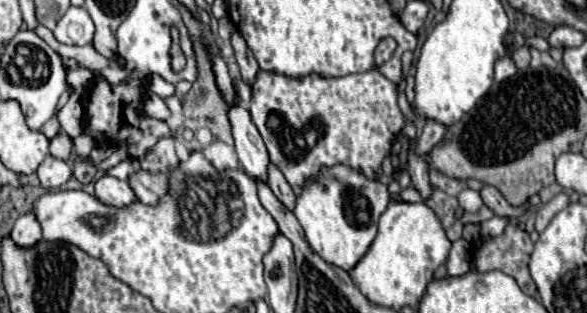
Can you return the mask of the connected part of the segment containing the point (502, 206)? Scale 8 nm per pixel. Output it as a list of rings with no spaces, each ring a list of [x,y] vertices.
[[[484,185],[480,189],[480,197],[482,197],[484,205],[488,205],[496,215],[506,215],[506,217],[518,219],[526,211],[526,205],[522,205],[522,207],[510,207],[510,203],[502,197],[502,193],[496,187],[492,187],[492,185]]]

